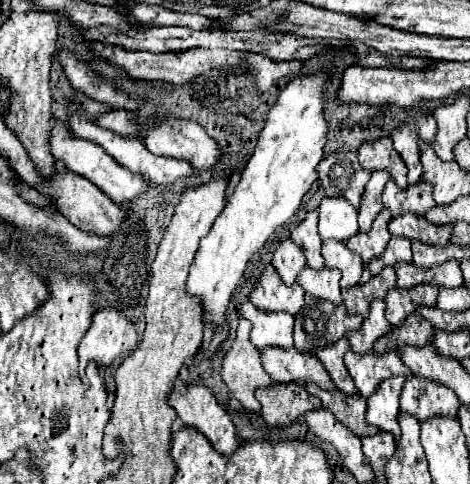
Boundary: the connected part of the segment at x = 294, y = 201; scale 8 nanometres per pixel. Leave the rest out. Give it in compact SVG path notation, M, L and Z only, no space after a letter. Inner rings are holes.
M325 72L313 76L293 76L281 90L279 100L267 114L265 128L241 180L223 212L213 222L211 232L201 240L187 276L187 294L197 296L203 306L203 320L213 330L225 326L225 314L231 296L241 282L249 260L265 246L269 236L301 206L301 198L317 180L315 166L323 158L327 122L323 120L321 96L325 90Z

